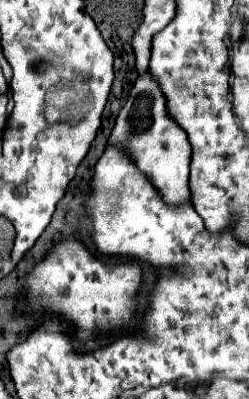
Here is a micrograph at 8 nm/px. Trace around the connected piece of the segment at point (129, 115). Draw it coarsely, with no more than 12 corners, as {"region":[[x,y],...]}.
{"region":[[150,72],[138,76],[110,142],[164,202],[188,200],[188,134]]}

